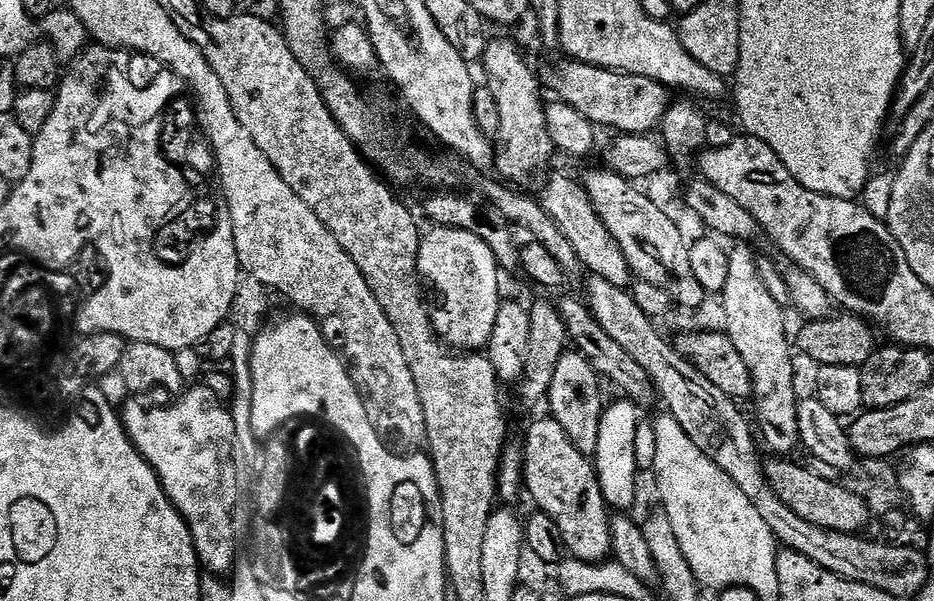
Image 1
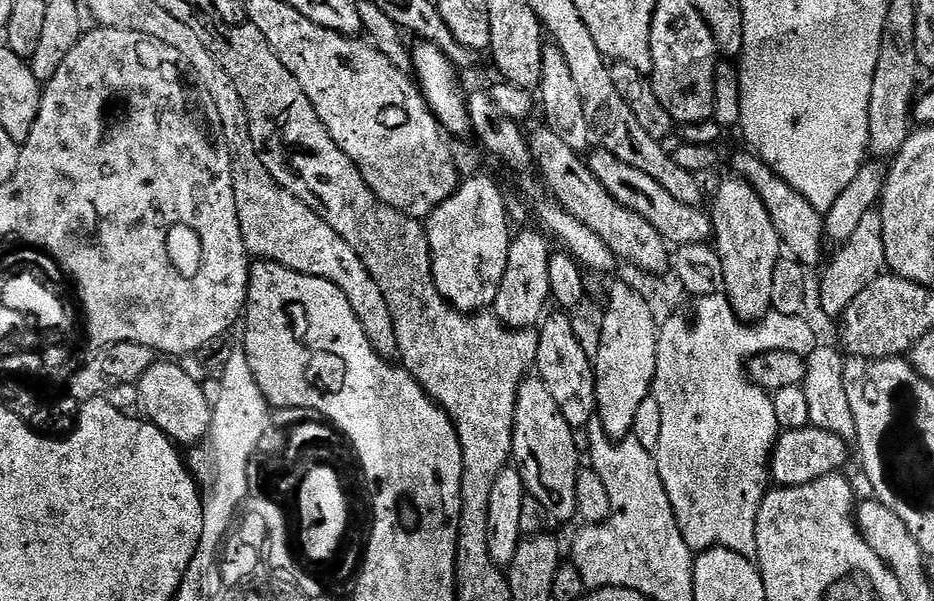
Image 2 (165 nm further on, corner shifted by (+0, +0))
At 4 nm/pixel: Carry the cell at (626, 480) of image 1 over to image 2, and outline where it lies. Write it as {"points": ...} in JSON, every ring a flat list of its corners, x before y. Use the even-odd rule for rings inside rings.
{"points":[[617,278,611,282,612,285,608,288,608,305,604,308,604,318,592,363,597,421,600,420,605,430,603,433,609,439,622,440,633,431,638,406,651,393,656,364,658,322,652,318,654,308,645,298]]}

